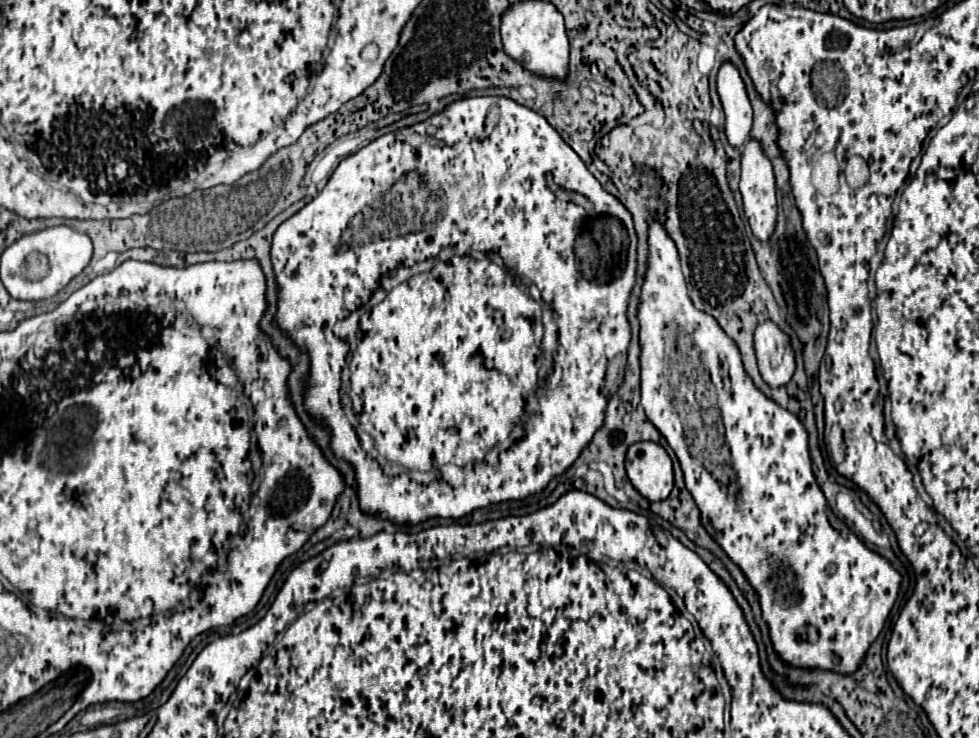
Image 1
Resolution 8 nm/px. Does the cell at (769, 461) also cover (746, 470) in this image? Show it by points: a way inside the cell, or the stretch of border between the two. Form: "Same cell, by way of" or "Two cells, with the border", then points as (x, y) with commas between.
Same cell, by way of (748, 470)

